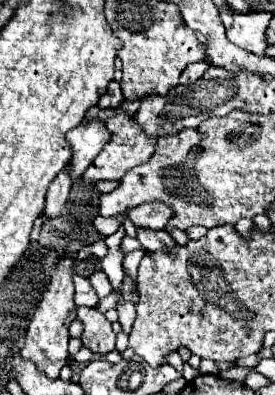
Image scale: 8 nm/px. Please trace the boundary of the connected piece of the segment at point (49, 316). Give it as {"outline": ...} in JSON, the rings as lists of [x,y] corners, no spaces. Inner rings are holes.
{"outline":[[[61,259],[55,273],[53,273],[53,279],[47,287],[47,291],[43,293],[41,301],[39,301],[39,307],[29,323],[29,329],[25,333],[25,345],[21,349],[21,357],[35,363],[39,371],[43,371],[49,379],[57,379],[59,377],[59,371],[65,367],[67,363],[67,341],[69,341],[69,325],[73,323],[75,319],[75,303],[73,303],[73,285],[71,285],[71,273],[79,273],[79,275],[89,275],[91,271],[95,271],[95,265],[93,263],[87,263],[87,261],[75,261],[75,259]]]}

